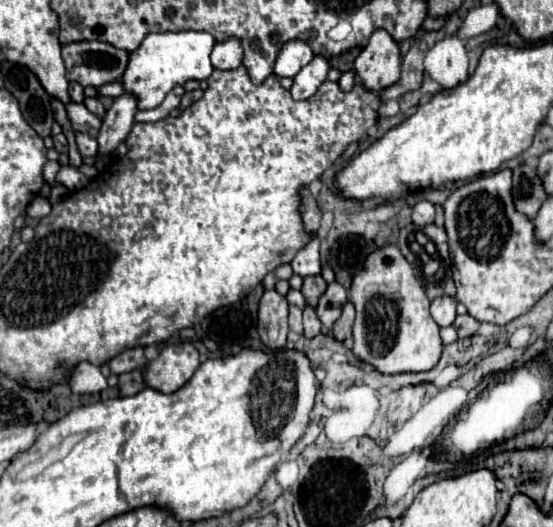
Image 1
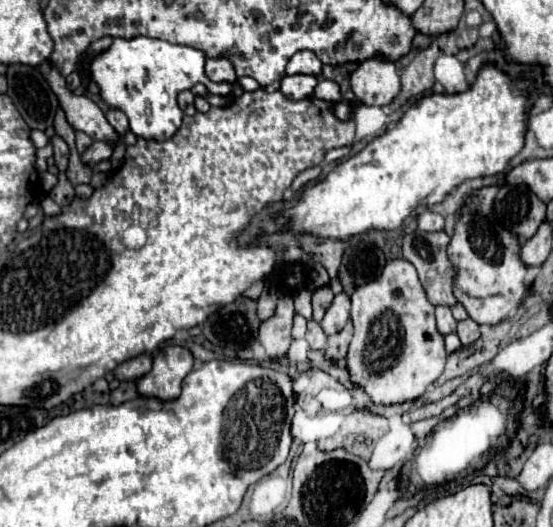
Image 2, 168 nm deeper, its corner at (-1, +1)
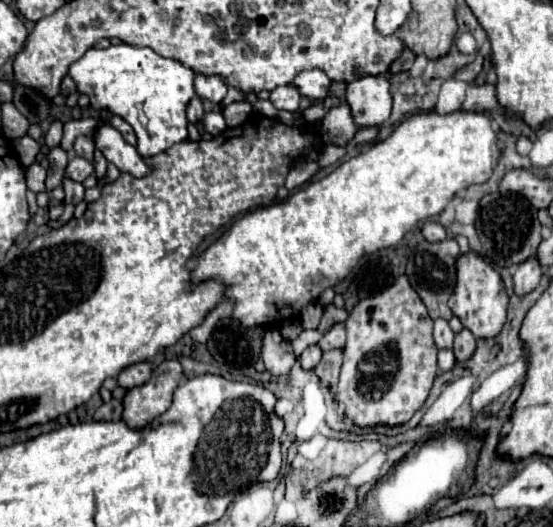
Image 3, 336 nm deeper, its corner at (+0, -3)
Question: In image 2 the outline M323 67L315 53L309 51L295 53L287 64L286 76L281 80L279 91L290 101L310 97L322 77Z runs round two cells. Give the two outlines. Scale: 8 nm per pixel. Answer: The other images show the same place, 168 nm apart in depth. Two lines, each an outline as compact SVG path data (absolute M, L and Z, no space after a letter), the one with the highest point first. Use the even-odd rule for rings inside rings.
M309 51L295 53L285 69L286 75L310 75L318 78L322 77L323 64L315 55Z
M286 75L281 80L279 91L290 101L300 101L313 94L319 80L320 78L310 75Z

